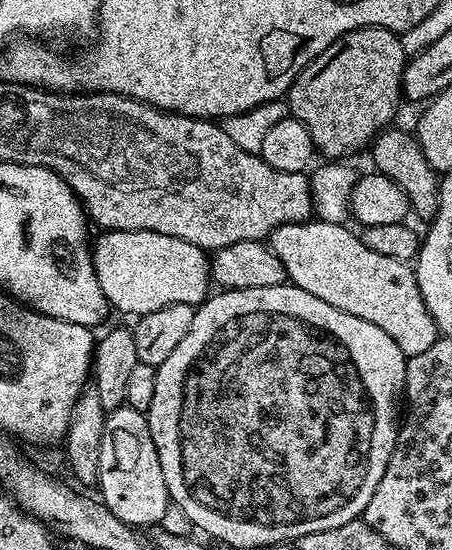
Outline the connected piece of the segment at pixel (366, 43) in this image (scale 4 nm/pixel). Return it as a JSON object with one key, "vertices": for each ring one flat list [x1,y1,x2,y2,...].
{"vertices":[[360,27,354,31,343,33,334,43,327,45,327,49,323,49,323,53,319,53,319,57,315,57,311,60,311,62,297,74,297,80,289,86,287,92,289,115,292,116,292,118,299,120,299,122,307,129,307,133,311,133,311,141,313,142,313,146,318,156,325,155,321,157,324,157,329,161,344,160,346,157,349,157,345,155,353,155,356,151,363,150,364,147,366,150,366,148,372,144,373,140,394,122,392,119,397,115,397,102,400,100,402,101,403,99,402,75,406,64,407,56,403,49,403,45,401,44,398,32,396,31,388,31,382,27]]}

